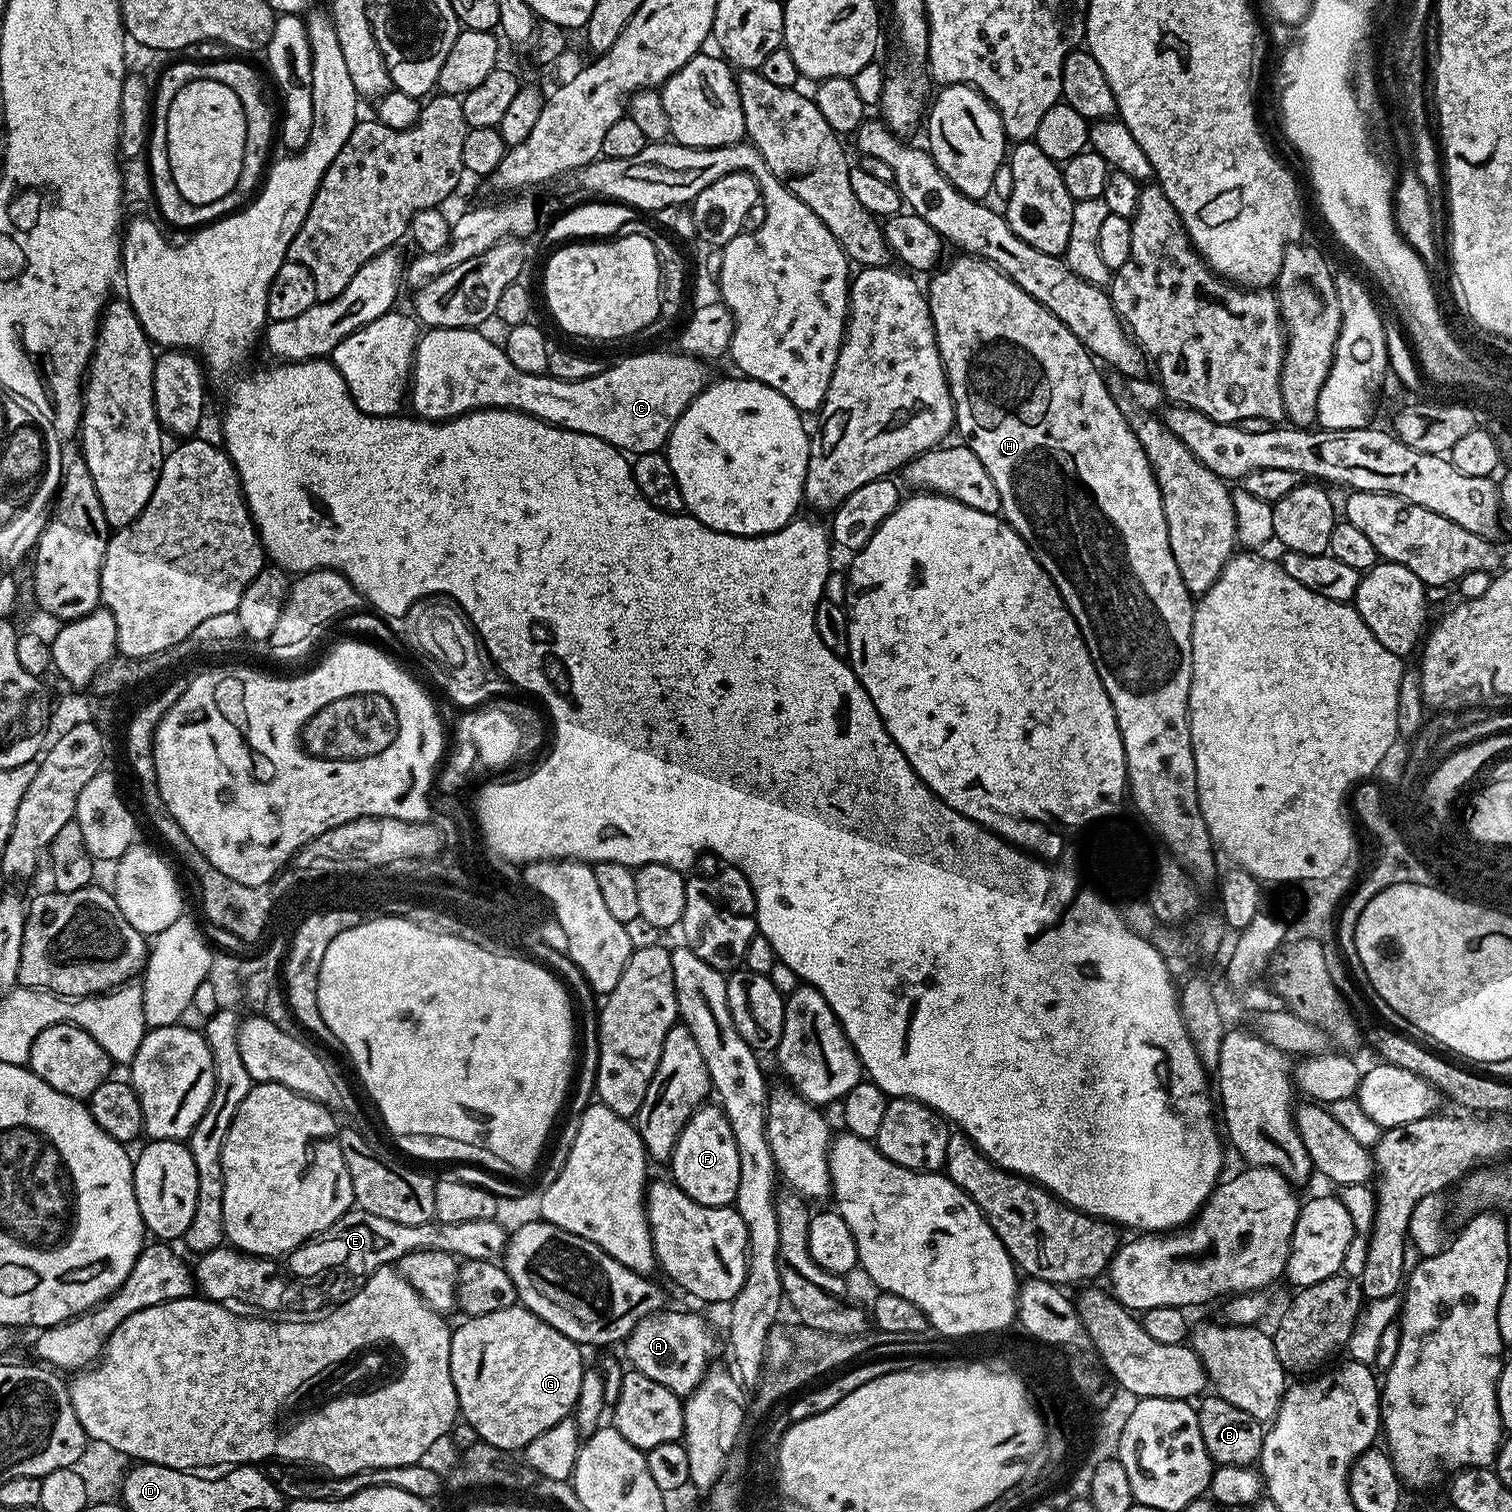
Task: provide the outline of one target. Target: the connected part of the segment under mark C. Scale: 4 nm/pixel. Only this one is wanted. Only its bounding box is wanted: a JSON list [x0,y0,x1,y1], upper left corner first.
[410,328,710,454]

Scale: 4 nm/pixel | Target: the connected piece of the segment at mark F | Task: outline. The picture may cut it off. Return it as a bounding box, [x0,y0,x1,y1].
[670,1103,740,1208]

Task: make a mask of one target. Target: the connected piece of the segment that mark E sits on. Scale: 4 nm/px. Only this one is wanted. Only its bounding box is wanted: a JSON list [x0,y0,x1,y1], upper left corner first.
[194,1210,509,1314]

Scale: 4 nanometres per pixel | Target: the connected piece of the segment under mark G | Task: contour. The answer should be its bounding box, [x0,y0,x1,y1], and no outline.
[450,1306,586,1453]

